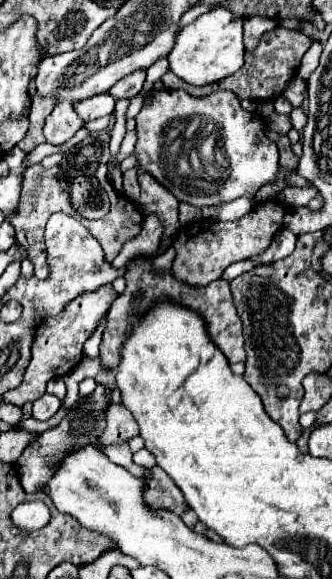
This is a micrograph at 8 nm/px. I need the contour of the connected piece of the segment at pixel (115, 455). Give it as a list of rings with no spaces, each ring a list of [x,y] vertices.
[[[120,442],[120,444],[114,444],[114,446],[100,446],[100,450],[118,466],[126,468],[130,474],[134,474],[136,478],[148,478],[150,476],[150,470],[148,468],[142,468],[142,466],[136,466],[132,462],[132,452],[128,448],[128,442]]]

